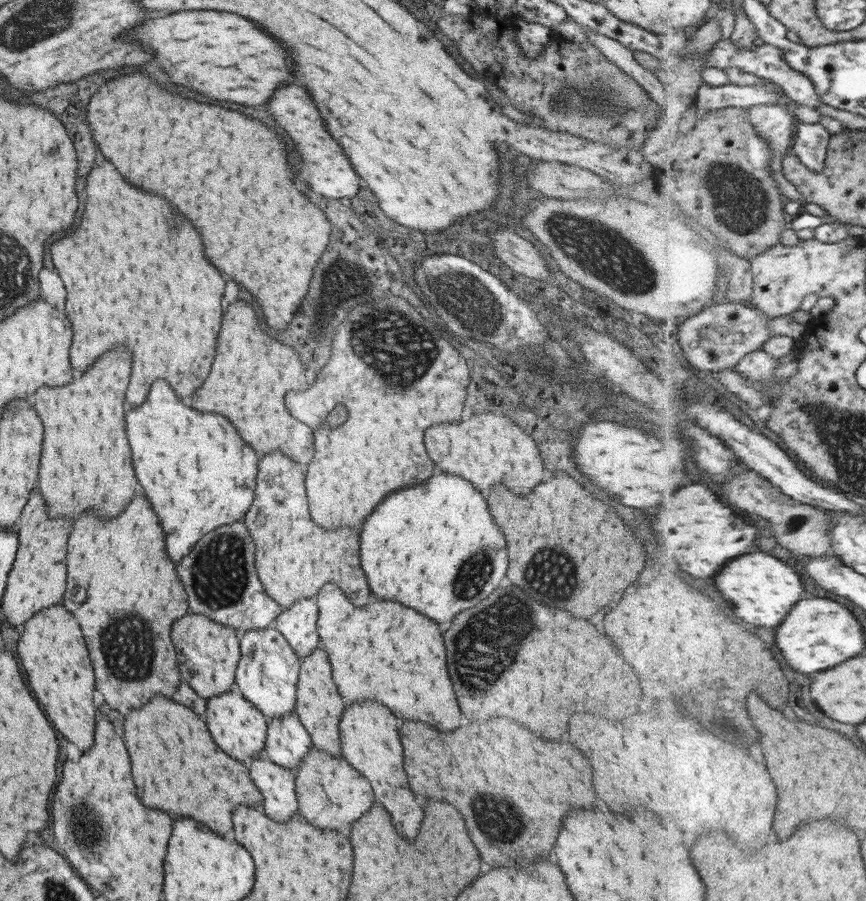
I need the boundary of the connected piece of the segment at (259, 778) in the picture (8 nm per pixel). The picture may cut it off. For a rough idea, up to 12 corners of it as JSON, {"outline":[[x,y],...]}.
{"outline":[[260,752],[248,775],[263,812],[287,822],[297,810],[294,772]]}

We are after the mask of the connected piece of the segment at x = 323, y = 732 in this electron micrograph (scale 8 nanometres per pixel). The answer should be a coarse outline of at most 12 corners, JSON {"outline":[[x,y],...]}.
{"outline":[[327,654],[303,656],[294,713],[313,749],[342,756],[343,698]]}

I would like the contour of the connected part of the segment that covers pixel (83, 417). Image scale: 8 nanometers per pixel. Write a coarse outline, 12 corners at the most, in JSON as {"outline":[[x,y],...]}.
{"outline":[[131,354],[39,388],[49,518],[117,516],[135,494]]}

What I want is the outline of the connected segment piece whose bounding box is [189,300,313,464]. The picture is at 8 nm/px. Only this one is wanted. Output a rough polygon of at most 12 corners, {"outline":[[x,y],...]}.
{"outline":[[237,300],[191,396],[257,458],[313,456],[283,396],[307,388],[299,356]]}

